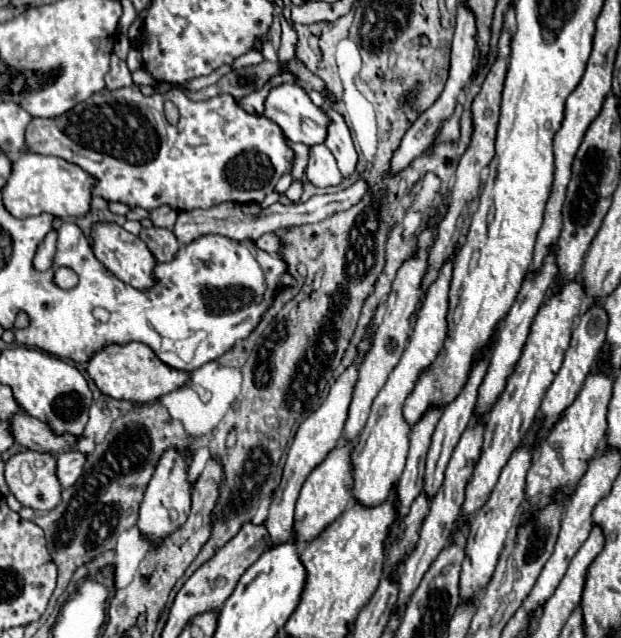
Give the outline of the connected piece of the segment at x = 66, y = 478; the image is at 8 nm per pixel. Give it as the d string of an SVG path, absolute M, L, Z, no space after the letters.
M82 452L58 454L58 472L56 474L60 478L62 488L68 488L78 480L78 476L82 474L84 462L86 462L86 454L82 454Z

